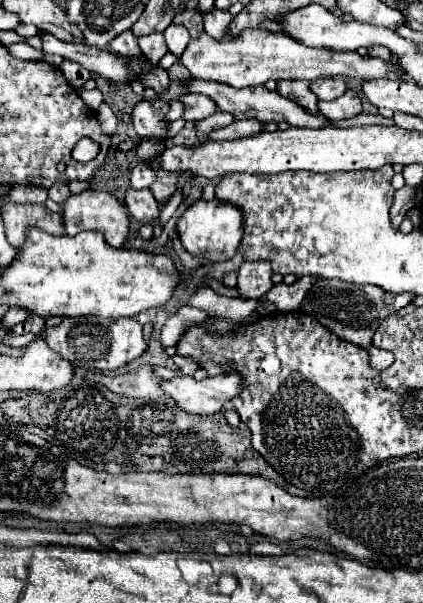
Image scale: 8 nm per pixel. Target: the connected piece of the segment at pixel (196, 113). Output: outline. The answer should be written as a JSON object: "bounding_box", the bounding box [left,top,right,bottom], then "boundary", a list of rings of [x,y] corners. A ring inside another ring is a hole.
{"bounding_box":[183,94,219,122],"boundary":[[[187,94],[187,96],[183,96],[183,102],[185,102],[183,118],[189,122],[205,120],[205,118],[213,116],[213,112],[219,110],[213,104],[213,100],[209,100],[209,96],[201,96],[201,94]]]}

